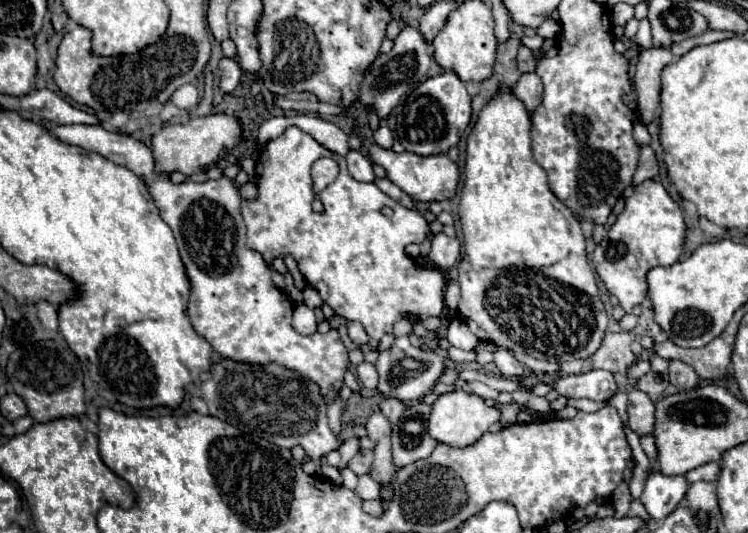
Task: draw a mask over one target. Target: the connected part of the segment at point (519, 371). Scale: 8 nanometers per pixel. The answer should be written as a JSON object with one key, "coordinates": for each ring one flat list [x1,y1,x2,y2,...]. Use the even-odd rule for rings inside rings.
{"coordinates":[[502,349,494,351,494,363,504,377,522,377,524,375,522,363,508,351,502,351]]}

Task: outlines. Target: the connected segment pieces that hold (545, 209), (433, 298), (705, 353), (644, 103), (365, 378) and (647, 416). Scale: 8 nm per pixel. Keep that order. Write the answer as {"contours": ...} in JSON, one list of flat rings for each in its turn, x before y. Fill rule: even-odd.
{"contours":[[[504,91,498,97,494,97,478,115,476,125,472,127,470,135,468,135,468,149,466,149,466,177,464,177,464,189,462,189,462,199,460,199,460,207,458,207,458,215,462,221,462,231,464,231,464,257,462,263,458,265,458,283,462,289,462,299,460,299,460,317,464,319,464,323,470,327,470,331,480,339,480,341,490,341,502,347,512,349,514,353,526,353,534,359,546,359,546,361,570,361,576,357,592,357,596,353,596,349,602,345,604,335,608,331,608,315,604,309,604,303,600,301,598,295,598,285,594,279,594,271,586,259,586,245,584,245,584,235,580,229,580,221,576,219,576,215,564,205,560,203,560,199,556,199,556,195,550,191,548,181,546,181,546,173,544,169,532,159,532,149,530,149,530,115,524,107,522,101,518,101,512,93]],[[288,127,262,149,256,171,258,197,242,201,240,207,248,229,246,247,258,251,268,265,272,265,276,257,284,259,292,255,308,285,320,293,322,301,328,303,336,315,364,325,370,335,368,345,352,343,346,325,338,327,348,351,360,349,368,353,376,349,382,335,392,333,394,323,400,319,440,317,446,289,444,273,418,265,404,251,408,243,422,243,428,233,428,223,418,211,402,207,374,183,352,179,344,157,328,151,298,127],[320,157,332,157,340,165,340,175,322,193,314,195,310,167],[314,197,322,201,324,213,312,209],[382,207,390,207,392,217,384,215]],[[716,337,712,343,700,349,684,349,674,345,672,341,664,341,664,343,656,343,654,351,664,359,678,359,688,363,702,379,712,381,712,379,728,377,732,345,724,343,722,337]],[[646,49,640,53,640,59,636,63,636,75,634,75,634,83,636,83,636,95,638,95,638,111,640,111,640,119,644,125,648,125,654,115,656,109,660,105,660,91,662,91,662,69,666,65,670,65,674,59,674,55,668,49]],[[366,361,360,363,360,365,356,367,356,377,358,377,358,381,360,381,366,389,370,389,370,391,376,389,378,373,376,373,376,369,374,369,372,363,366,363]],[[632,389,628,393,630,403,628,403,628,425,630,429,638,435,652,435,652,427,654,427,654,403,650,401,650,397,638,389]]]}

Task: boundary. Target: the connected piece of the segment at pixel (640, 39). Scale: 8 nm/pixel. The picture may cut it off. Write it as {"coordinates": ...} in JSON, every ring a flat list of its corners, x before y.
{"coordinates":[[648,19,640,21,640,29,638,29,638,33,636,33,634,41,636,41,642,49,652,47,652,35,650,35,650,23,648,23]]}

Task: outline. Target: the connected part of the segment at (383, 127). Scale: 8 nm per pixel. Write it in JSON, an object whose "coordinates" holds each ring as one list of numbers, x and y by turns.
{"coordinates":[[380,119,380,127,374,131,374,143,380,145,382,149,392,149,394,137,392,137,392,131,390,131,386,119]]}

